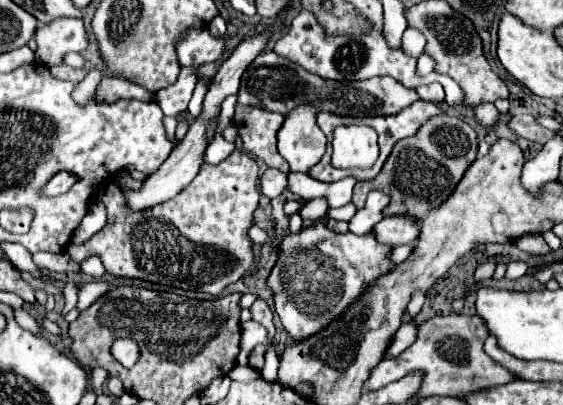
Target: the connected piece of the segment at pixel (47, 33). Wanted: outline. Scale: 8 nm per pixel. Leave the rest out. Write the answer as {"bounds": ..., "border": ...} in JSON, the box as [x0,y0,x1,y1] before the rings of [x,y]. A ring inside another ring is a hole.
{"bounds":[36,18,90,66],"border":[[[60,18],[52,24],[38,26],[36,44],[36,62],[44,66],[56,66],[64,62],[66,54],[84,52],[90,44],[90,36],[82,20]]]}

